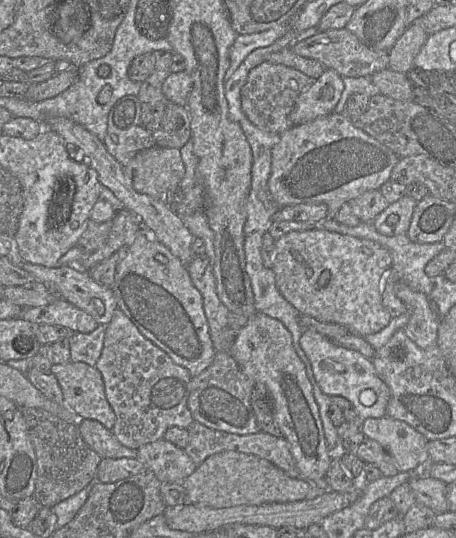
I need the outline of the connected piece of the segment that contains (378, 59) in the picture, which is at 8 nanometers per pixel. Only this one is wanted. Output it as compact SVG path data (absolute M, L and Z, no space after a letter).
M346 27L319 32L302 42L295 42L291 48L297 55L315 59L325 68L334 70L342 77L371 76L388 68L389 51L374 50L366 46Z

